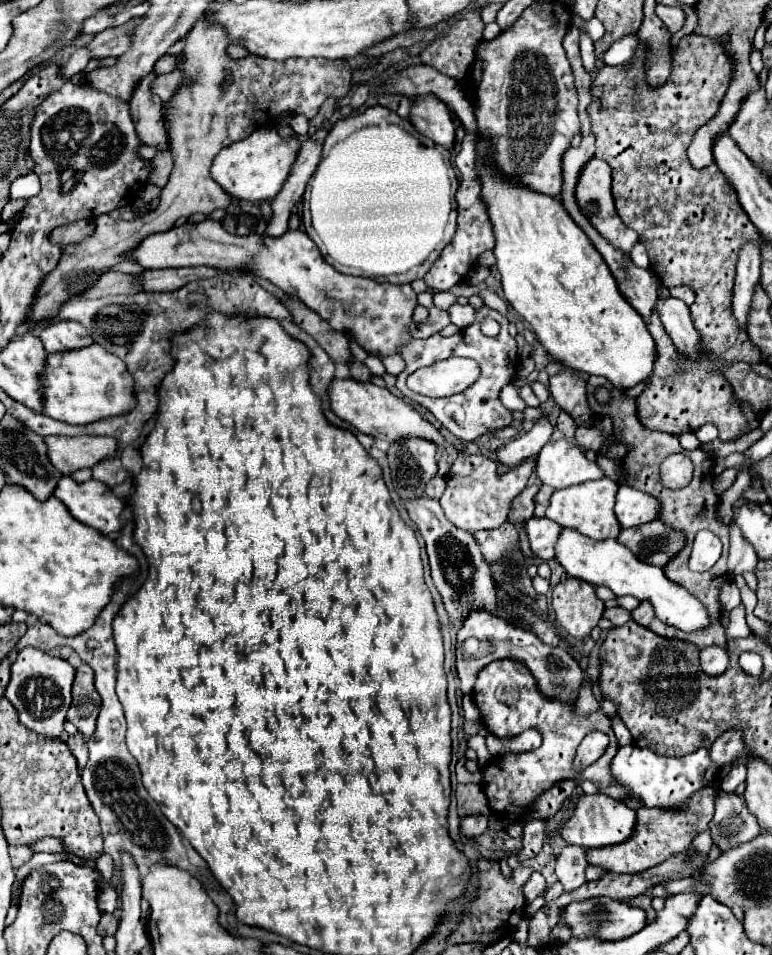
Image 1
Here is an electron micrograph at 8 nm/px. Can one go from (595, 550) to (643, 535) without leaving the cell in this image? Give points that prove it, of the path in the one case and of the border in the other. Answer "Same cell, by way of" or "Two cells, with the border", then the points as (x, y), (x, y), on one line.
Two cells, with the border (617, 538), (617, 541), (621, 545), (628, 547), (637, 559), (649, 563), (649, 565), (663, 568)

